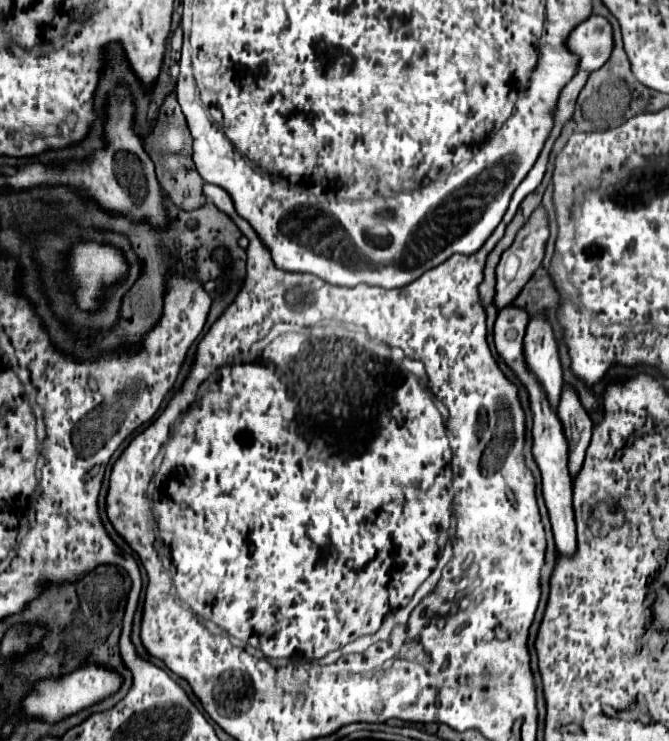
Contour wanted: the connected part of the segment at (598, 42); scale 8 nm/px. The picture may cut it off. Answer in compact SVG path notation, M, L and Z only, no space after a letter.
M593 14L571 32L567 46L581 58L579 70L599 70L613 50L613 30L609 20Z

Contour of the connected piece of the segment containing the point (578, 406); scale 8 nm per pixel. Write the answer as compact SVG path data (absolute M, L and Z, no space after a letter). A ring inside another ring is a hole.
M563 384L557 414L563 422L565 436L569 442L569 472L571 472L571 476L575 476L581 470L585 450L591 440L593 422L591 422L589 414L585 412L577 392L569 384Z

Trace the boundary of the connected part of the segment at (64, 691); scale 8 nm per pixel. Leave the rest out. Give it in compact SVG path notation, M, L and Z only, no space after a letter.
M87 664L79 670L75 670L69 676L63 676L61 680L51 677L47 680L39 680L33 690L25 697L25 712L33 714L37 718L45 718L47 722L59 722L67 718L69 714L79 712L85 706L91 706L99 700L103 700L109 694L115 694L121 686L121 676L111 674L111 670L101 670L97 664Z

